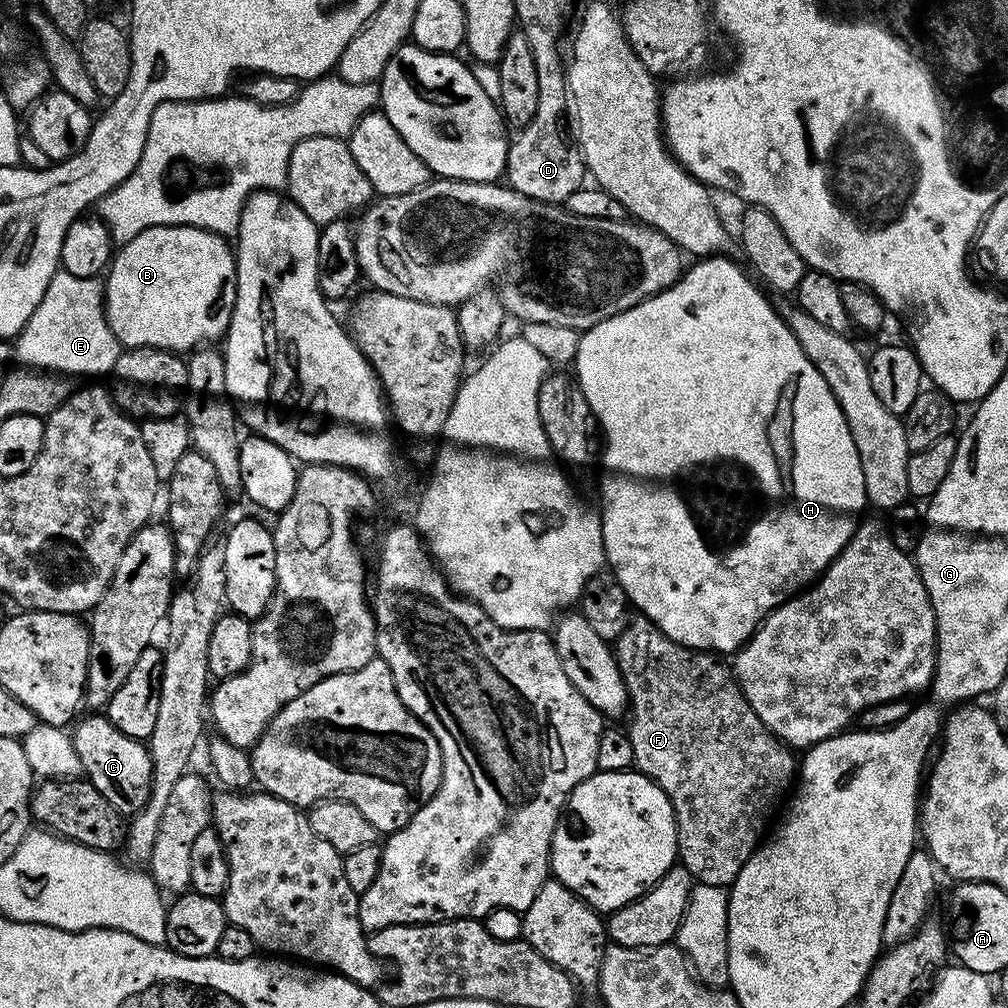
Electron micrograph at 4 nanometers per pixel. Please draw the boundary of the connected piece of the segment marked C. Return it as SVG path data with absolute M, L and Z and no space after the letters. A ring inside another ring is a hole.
M88 715L92 716L86 717L80 725L77 723L70 732L74 750L81 759L83 775L121 814L141 812L152 792L152 759L147 743L122 734L122 730L109 722L107 715Z

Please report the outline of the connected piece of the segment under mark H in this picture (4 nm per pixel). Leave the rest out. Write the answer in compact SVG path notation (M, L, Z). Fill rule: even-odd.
M721 254L697 259L693 263L696 265L689 272L687 269L680 279L675 284L671 284L665 292L658 292L656 295L651 296L649 300L643 300L641 304L634 305L630 310L614 314L602 322L598 322L593 328L587 329L579 337L574 361L574 372L580 381L580 389L586 394L586 402L591 406L592 415L598 421L602 440L604 436L605 442L608 443L604 448L604 452L602 448L604 477L600 480L600 509L598 509L600 529L604 539L604 559L607 567L618 578L618 582L622 582L622 590L626 590L628 602L633 609L650 622L654 622L654 626L658 626L658 630L662 630L662 634L666 634L671 640L687 648L698 648L702 652L711 652L713 654L725 654L724 652L735 654L739 652L746 641L756 633L756 627L779 604L792 599L801 590L807 589L817 577L823 574L840 557L840 551L846 546L846 542L850 542L858 523L858 517L861 515L859 512L866 508L862 462L858 458L858 446L854 446L850 426L846 422L846 418L842 414L830 386L826 386L826 378L822 378L822 374L818 374L814 362L810 362L810 358L806 358L806 350L802 350L802 346L798 346L798 338L794 338L787 319L781 313L779 316L776 313L775 306L760 293L761 285L747 271L744 273L734 261L727 260L726 257L727 255Z

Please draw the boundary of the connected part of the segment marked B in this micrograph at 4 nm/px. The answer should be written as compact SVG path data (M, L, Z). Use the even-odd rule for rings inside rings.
M163 224L142 230L138 238L119 245L103 281L105 320L125 349L164 348L187 354L201 346L223 341L236 305L236 254L233 245L216 232L185 224Z

